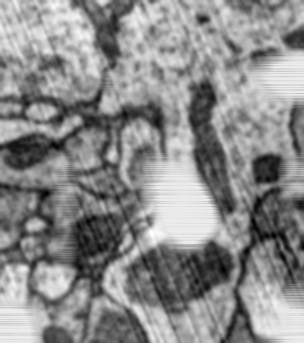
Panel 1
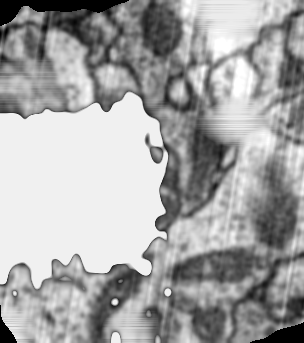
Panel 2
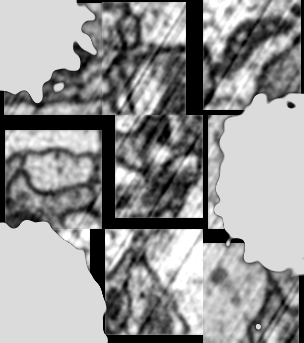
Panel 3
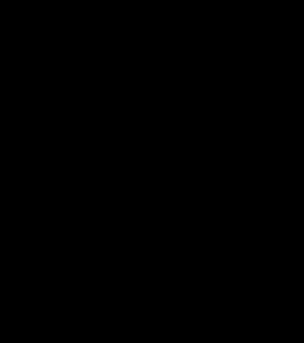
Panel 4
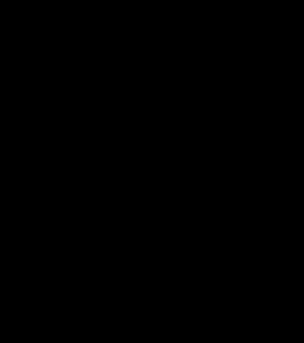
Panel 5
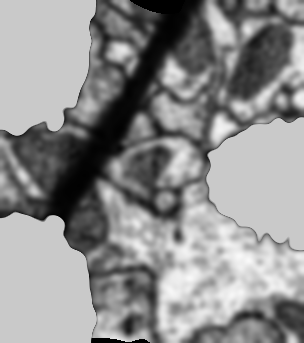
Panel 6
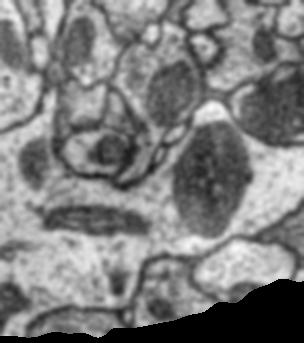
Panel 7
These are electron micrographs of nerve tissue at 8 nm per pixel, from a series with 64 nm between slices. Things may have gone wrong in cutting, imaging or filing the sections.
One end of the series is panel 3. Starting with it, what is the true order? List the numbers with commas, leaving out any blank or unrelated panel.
3, 2, 1, 7, 6

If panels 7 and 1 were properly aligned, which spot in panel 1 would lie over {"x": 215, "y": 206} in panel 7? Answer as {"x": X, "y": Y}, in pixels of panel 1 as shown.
{"x": 205, "y": 274}

